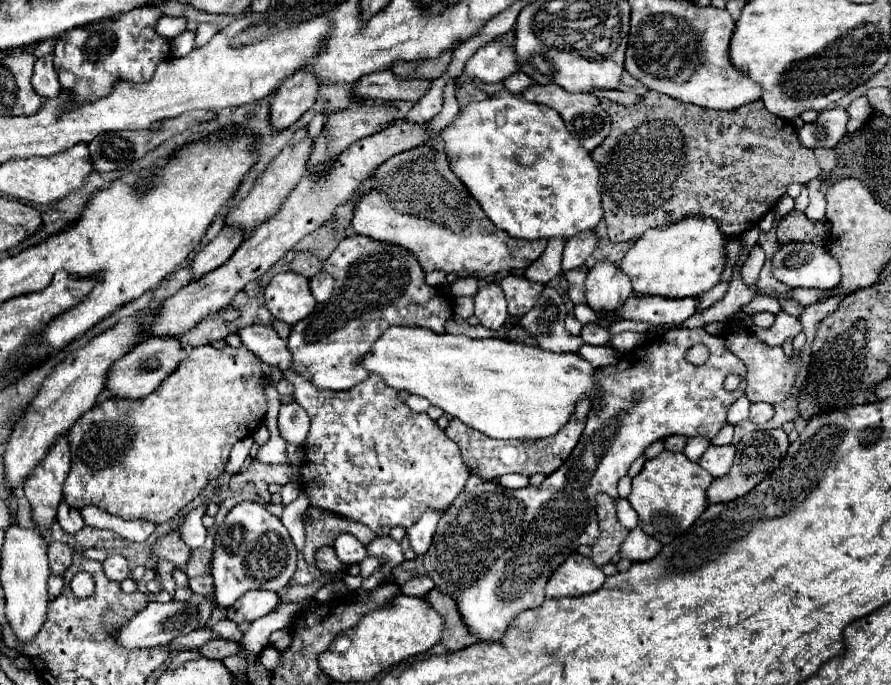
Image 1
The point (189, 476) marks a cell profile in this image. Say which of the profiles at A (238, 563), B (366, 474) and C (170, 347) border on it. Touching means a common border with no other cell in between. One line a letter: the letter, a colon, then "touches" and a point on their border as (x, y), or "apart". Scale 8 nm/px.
A: apart
B: touches (253, 353)
C: touches (152, 391)

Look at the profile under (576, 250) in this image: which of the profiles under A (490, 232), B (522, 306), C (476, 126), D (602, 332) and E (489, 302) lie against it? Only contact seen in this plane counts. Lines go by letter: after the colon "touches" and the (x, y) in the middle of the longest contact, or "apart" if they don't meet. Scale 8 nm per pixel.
A: apart
B: apart
C: touches (579, 233)
D: apart
E: apart

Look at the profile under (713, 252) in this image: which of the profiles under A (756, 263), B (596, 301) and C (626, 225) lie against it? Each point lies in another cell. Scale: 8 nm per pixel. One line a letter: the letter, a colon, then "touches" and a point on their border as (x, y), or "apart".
A: apart
B: touches (627, 275)
C: touches (682, 219)

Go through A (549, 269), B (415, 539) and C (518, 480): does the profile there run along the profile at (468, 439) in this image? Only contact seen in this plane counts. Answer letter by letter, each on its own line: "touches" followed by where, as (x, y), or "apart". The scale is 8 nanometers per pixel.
A: apart
B: apart
C: touches (514, 472)

